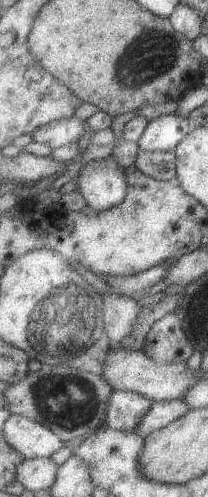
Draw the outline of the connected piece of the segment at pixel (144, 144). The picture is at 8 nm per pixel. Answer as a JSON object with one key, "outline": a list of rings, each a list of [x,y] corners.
{"outline":[[[180,114],[162,115],[151,121],[139,144],[146,151],[173,151],[192,133],[190,117]]]}

